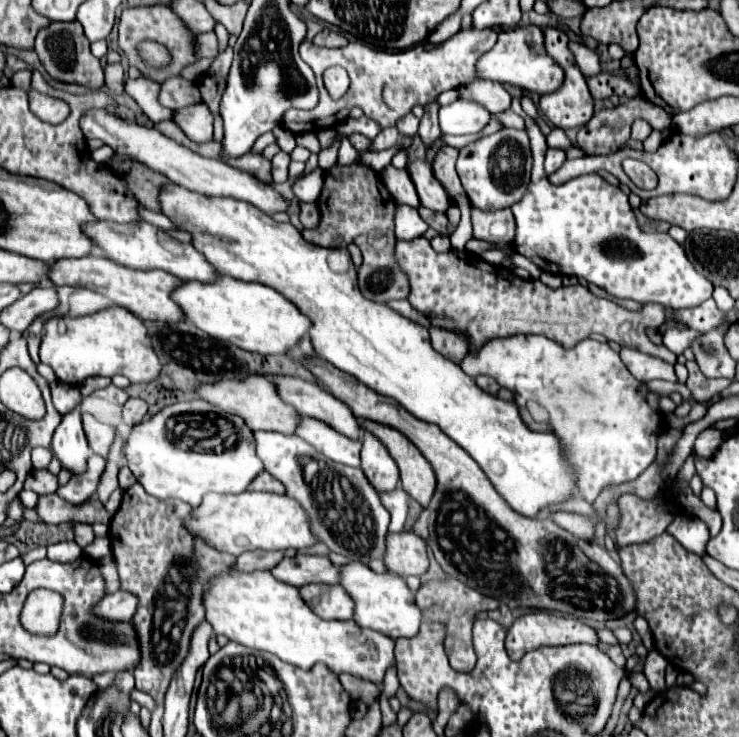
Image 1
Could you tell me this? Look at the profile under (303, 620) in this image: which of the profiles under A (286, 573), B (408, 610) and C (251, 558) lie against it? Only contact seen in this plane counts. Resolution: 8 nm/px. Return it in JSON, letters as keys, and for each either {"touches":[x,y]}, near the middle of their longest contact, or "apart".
{"A":{"touches":[283,581]},"B":{"touches":[373,629]},"C":{"touches":[250,572]}}

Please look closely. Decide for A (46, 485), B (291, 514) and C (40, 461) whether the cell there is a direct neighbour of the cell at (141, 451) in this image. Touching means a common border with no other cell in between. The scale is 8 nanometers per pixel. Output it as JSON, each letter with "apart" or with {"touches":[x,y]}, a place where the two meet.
{"A":"apart","B":{"touches":[219,493]},"C":"apart"}

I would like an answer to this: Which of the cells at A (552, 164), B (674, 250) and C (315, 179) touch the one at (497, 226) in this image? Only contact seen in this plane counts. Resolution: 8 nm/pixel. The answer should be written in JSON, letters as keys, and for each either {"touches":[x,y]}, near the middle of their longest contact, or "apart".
{"A":"apart","B":{"touches":[514,225]},"C":"apart"}

